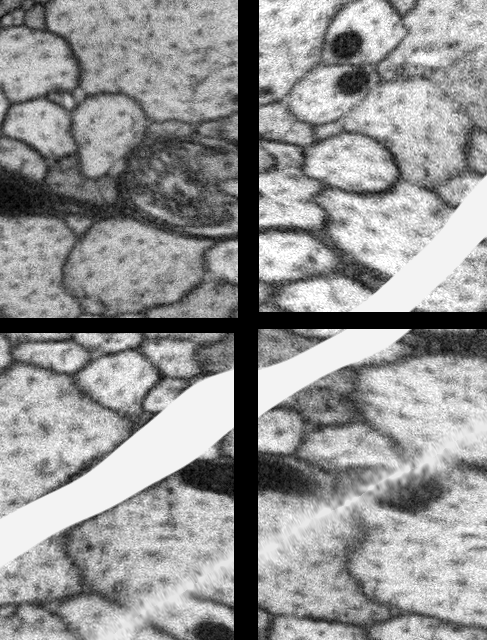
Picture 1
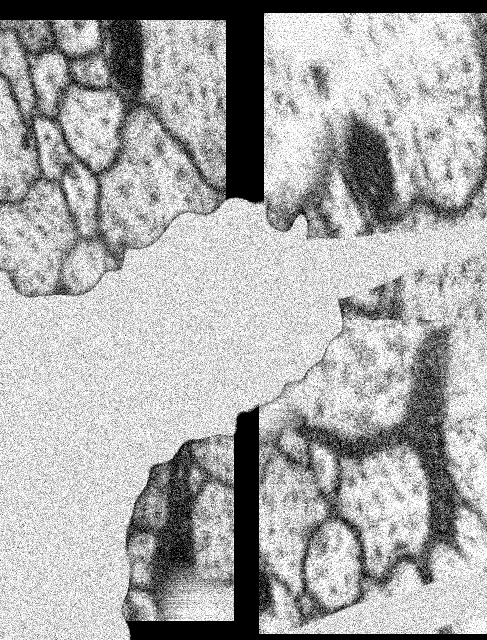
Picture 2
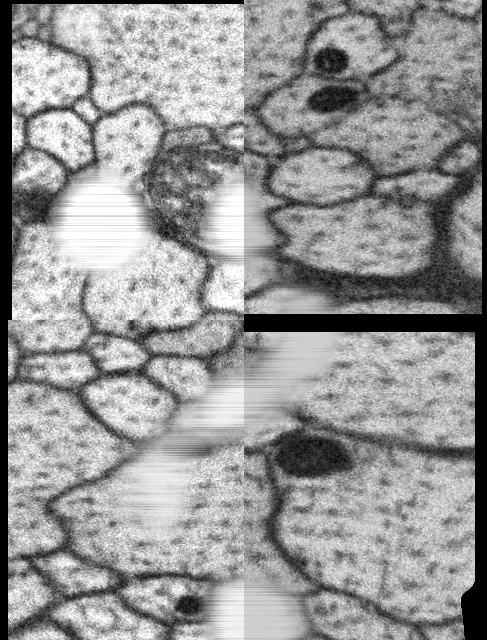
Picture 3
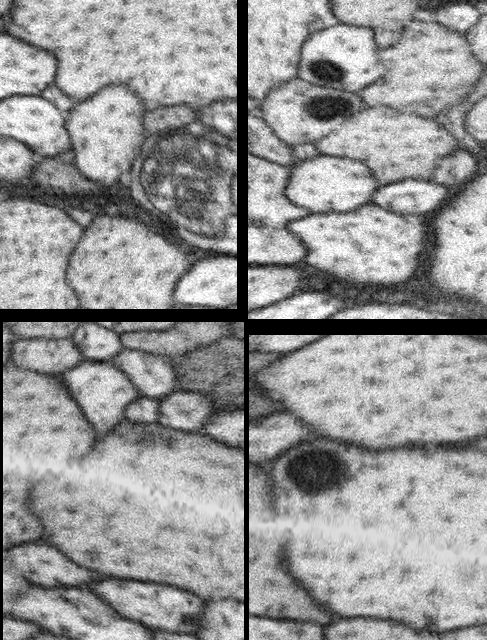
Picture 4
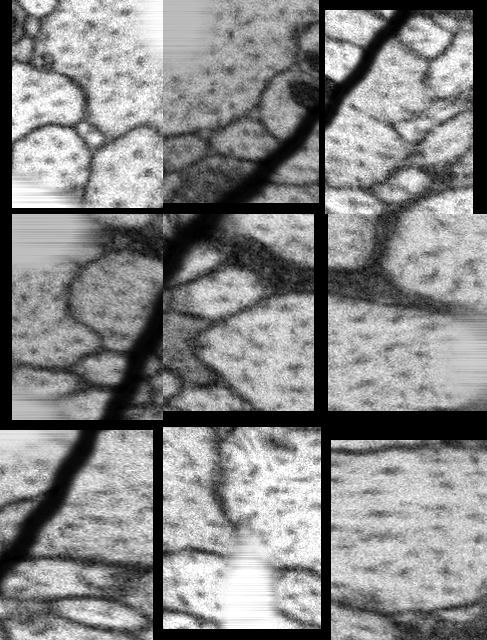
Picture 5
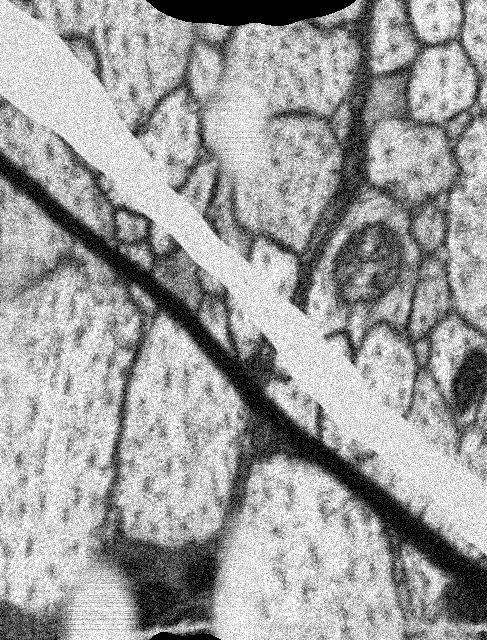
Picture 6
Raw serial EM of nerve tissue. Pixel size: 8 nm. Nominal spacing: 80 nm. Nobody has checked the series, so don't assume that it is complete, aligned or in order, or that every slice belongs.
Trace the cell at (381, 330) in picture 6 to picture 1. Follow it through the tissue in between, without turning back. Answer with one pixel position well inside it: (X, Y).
(342, 162)

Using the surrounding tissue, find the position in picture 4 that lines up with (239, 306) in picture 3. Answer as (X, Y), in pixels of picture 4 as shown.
(232, 299)

